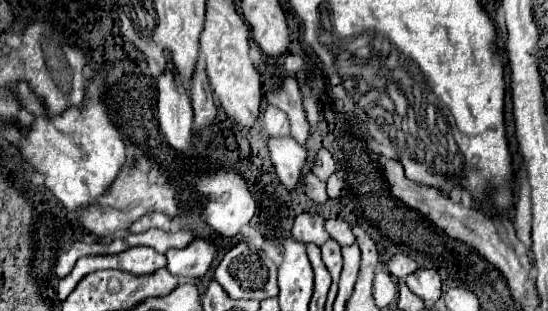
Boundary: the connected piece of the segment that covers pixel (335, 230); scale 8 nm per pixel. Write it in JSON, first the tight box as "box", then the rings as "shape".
{"box":[326,218,356,246],"shape":[[[334,218],[334,220],[326,220],[326,230],[330,232],[330,236],[334,240],[338,240],[342,246],[350,246],[356,242],[356,236],[352,234],[352,224],[342,220],[342,218]]]}

